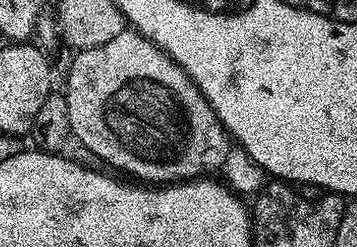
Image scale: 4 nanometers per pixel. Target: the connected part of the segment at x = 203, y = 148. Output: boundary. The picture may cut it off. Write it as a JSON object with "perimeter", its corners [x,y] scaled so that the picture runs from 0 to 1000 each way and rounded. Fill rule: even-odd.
{"perimeter":[[[359,109],[308,174],[224,198],[202,231],[210,235],[199,247],[182,356],[199,547],[261,632],[280,636],[291,672],[314,668],[300,676],[401,741],[569,725],[611,704],[627,680],[633,636],[653,599],[647,543],[569,372],[546,348],[546,324],[471,215],[437,190],[431,166],[406,158]]]}

